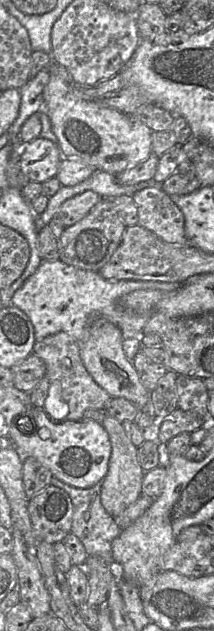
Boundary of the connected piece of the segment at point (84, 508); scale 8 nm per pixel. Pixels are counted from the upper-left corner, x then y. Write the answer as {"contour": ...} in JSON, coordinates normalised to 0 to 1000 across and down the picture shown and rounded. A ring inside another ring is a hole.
{"contour":[[[248,754],[234,769],[294,775],[327,786],[341,799],[341,826],[327,843],[369,853],[407,880],[472,881],[500,891],[528,891],[523,857],[551,851],[575,838],[537,829],[528,819],[495,811],[477,800],[481,761],[421,773],[383,775],[318,769]]]}

